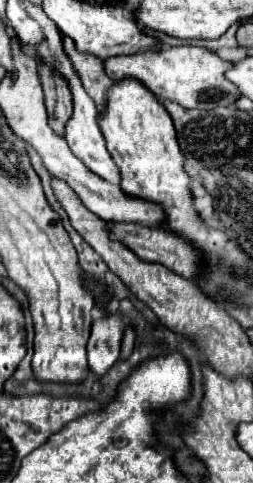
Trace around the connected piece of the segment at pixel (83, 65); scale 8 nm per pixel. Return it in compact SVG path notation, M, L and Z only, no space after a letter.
M64 38L64 50L66 50L68 58L72 60L72 66L76 68L86 92L96 102L98 114L102 114L106 108L108 90L112 86L112 80L104 74L104 62L92 54L78 52L70 38Z

